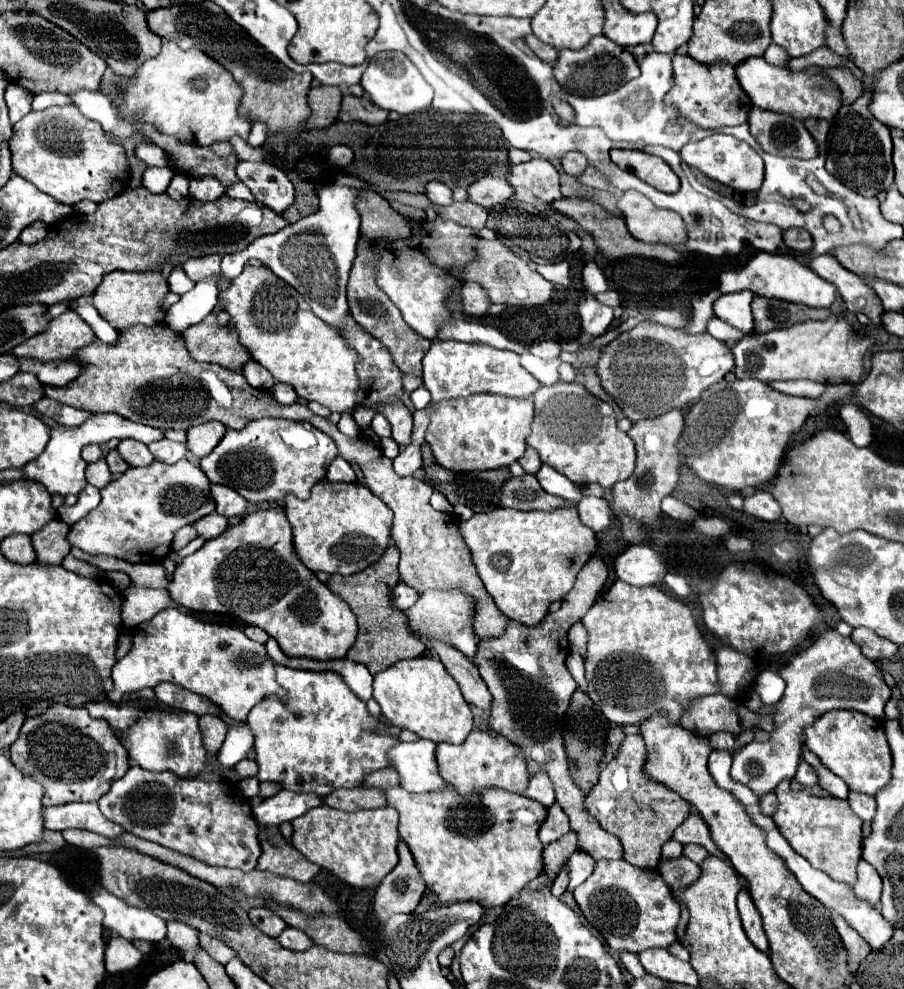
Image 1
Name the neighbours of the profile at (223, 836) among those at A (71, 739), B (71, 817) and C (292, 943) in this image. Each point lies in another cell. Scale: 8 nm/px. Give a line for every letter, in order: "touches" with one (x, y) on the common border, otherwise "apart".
A: touches (114, 780)
B: touches (108, 818)
C: apart

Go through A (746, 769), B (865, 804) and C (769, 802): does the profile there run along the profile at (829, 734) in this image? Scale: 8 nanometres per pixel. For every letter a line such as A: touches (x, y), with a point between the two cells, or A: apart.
A: touches (839, 709)
B: touches (863, 792)
C: apart

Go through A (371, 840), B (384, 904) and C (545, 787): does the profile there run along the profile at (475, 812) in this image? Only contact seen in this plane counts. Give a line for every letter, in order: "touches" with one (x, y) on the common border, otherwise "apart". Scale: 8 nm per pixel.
A: touches (398, 820)
B: touches (416, 864)
C: touches (535, 800)

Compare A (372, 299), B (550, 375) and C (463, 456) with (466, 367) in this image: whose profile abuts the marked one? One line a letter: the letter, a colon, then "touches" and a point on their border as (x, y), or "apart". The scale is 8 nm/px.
A: touches (423, 357)
B: touches (531, 374)
C: touches (480, 392)

